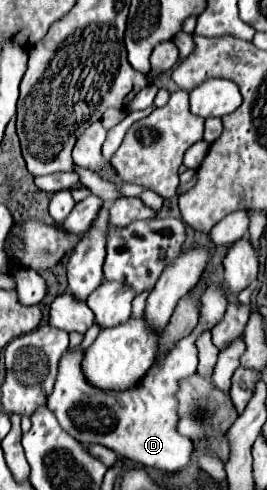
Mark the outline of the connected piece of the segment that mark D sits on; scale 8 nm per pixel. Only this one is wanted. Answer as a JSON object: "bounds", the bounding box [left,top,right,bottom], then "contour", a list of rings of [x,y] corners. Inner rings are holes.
{"bounds":[48,284,228,474],"contour":[[[208,284],[208,288],[204,290],[204,296],[202,296],[202,320],[196,326],[196,330],[188,338],[182,338],[168,352],[168,356],[164,360],[160,360],[154,368],[148,370],[146,378],[142,378],[140,384],[136,384],[134,388],[130,388],[126,392],[104,392],[104,390],[98,390],[94,386],[88,386],[88,382],[86,382],[86,378],[82,374],[82,358],[84,358],[84,354],[78,354],[78,352],[64,354],[62,360],[60,360],[60,368],[58,368],[54,390],[48,396],[48,408],[54,412],[54,416],[58,418],[60,426],[72,438],[76,438],[78,442],[84,442],[84,444],[102,444],[102,446],[114,450],[118,456],[124,456],[126,460],[136,462],[136,464],[142,464],[142,466],[148,466],[148,468],[156,468],[156,470],[170,472],[170,474],[172,472],[180,472],[190,462],[192,442],[188,442],[188,438],[176,434],[176,418],[178,418],[178,414],[176,414],[176,398],[174,398],[174,394],[178,390],[178,380],[182,380],[188,374],[196,372],[198,350],[196,350],[194,340],[198,338],[198,334],[204,328],[212,328],[222,318],[224,310],[226,310],[226,304],[228,302],[226,302],[226,296],[224,296],[224,288],[218,286],[218,284]]]}

